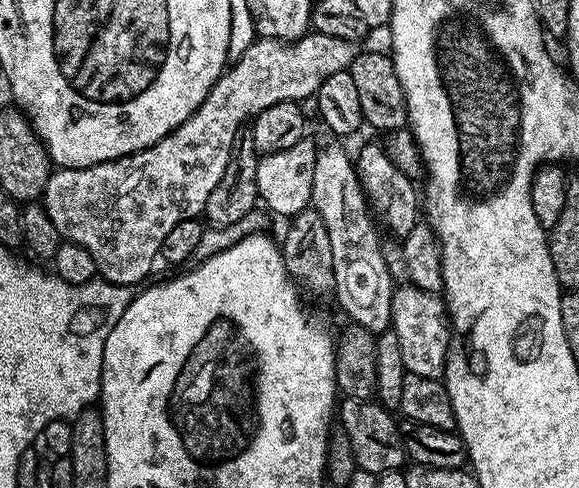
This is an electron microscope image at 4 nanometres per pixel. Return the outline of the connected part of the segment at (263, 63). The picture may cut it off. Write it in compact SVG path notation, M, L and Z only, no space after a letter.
M312 31L310 34L302 36L300 40L268 40L266 38L256 38L239 60L234 61L219 77L216 84L209 90L209 94L205 98L205 102L201 102L201 106L197 106L197 110L189 118L185 118L185 122L181 122L181 126L177 126L165 138L161 138L153 146L149 146L140 152L134 152L128 156L122 156L116 160L109 162L101 162L94 164L88 168L59 168L52 171L47 184L43 187L41 203L43 209L49 214L49 222L53 222L53 226L58 230L60 237L64 241L81 246L85 250L89 250L89 254L93 258L98 275L102 279L108 280L110 284L118 284L120 286L136 286L142 285L147 275L151 272L151 267L154 266L155 260L159 256L161 246L165 242L165 234L169 234L169 230L173 230L173 226L177 226L177 222L182 220L194 220L202 213L205 202L209 202L209 194L213 194L213 186L217 186L217 182L221 182L221 178L225 174L225 166L229 166L229 158L231 151L235 149L235 141L239 139L244 131L243 123L250 121L256 117L259 112L265 110L274 103L279 103L282 100L291 100L296 102L304 102L316 95L319 87L325 82L325 78L329 78L329 74L337 74L350 69L357 55L357 48L352 41L342 40L341 38L329 38L329 34L321 34L317 31Z

